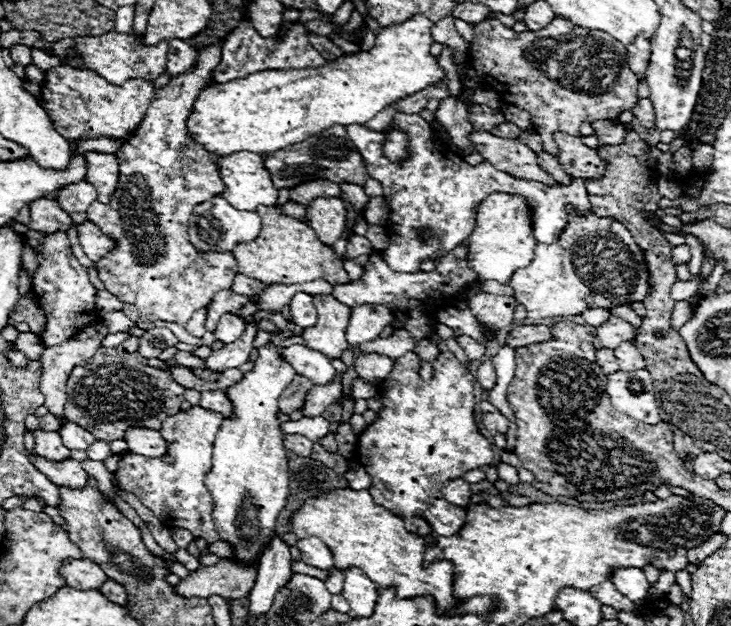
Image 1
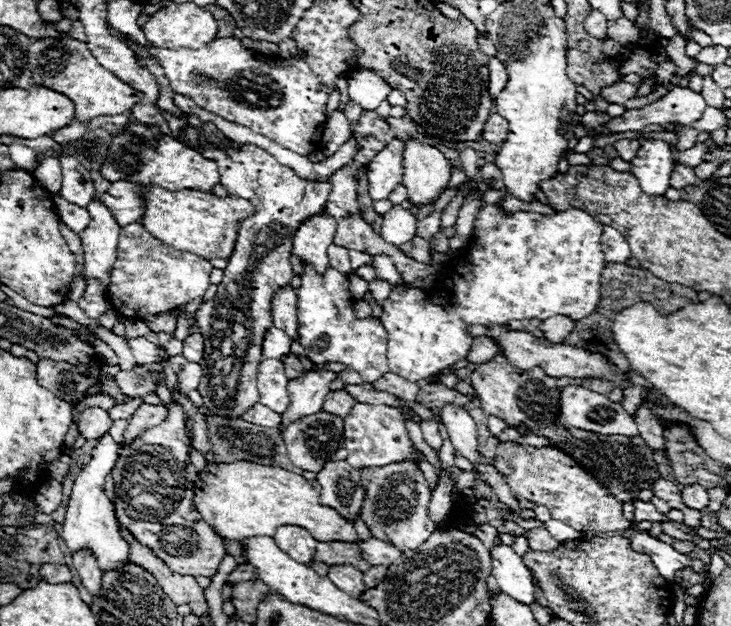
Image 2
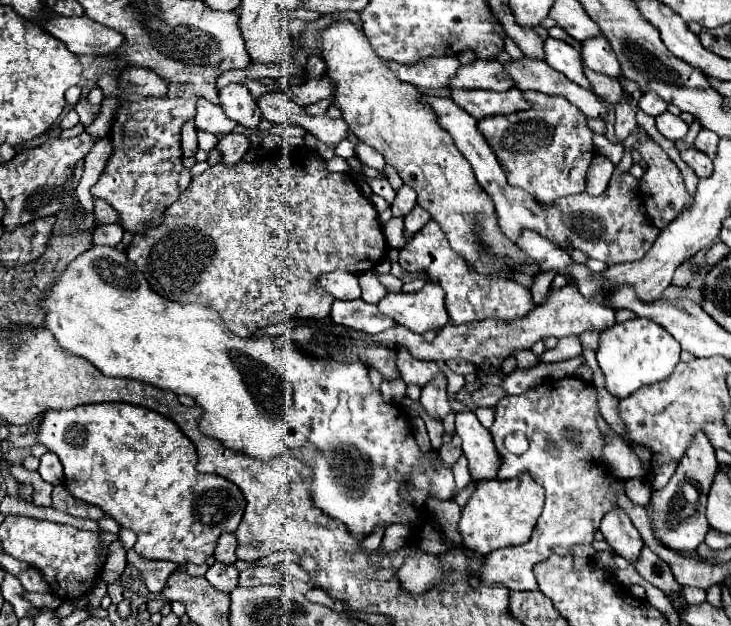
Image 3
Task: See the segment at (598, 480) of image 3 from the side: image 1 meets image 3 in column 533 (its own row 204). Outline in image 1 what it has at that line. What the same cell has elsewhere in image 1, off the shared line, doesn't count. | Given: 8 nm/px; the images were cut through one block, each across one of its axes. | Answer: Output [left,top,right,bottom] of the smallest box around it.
[346,112,592,272]

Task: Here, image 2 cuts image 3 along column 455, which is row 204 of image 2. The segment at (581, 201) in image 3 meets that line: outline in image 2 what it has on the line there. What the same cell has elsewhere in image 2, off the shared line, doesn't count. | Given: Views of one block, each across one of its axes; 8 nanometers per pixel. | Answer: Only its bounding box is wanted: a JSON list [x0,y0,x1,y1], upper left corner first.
[100,180,144,228]

